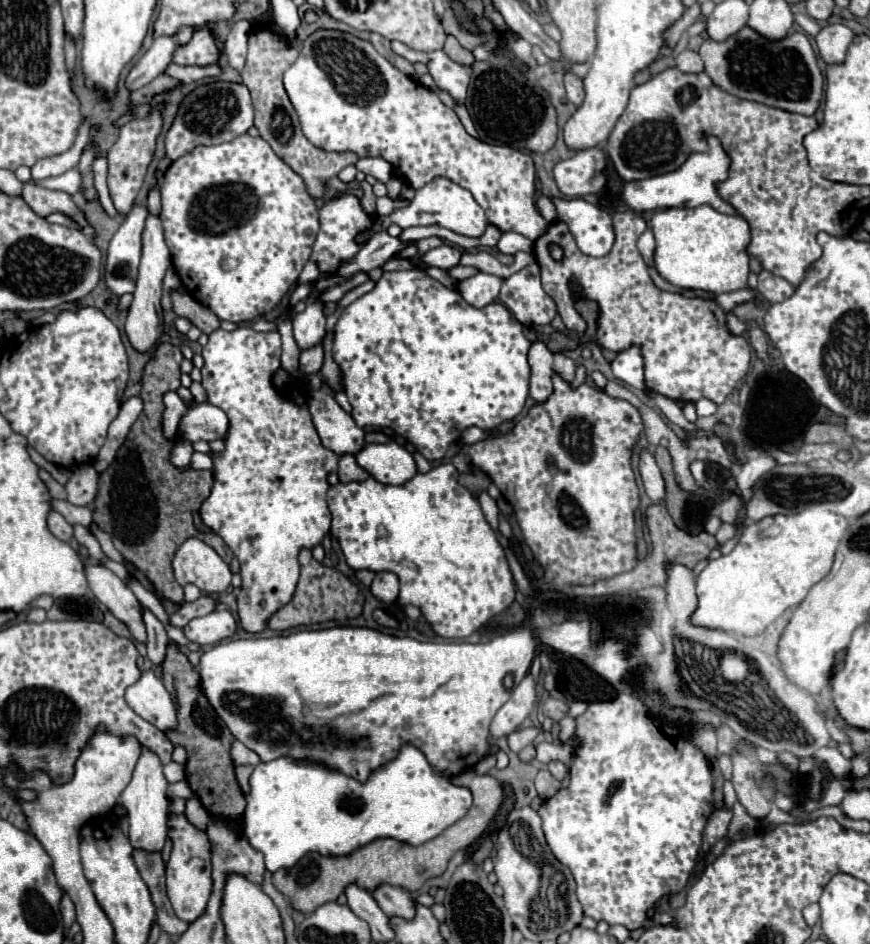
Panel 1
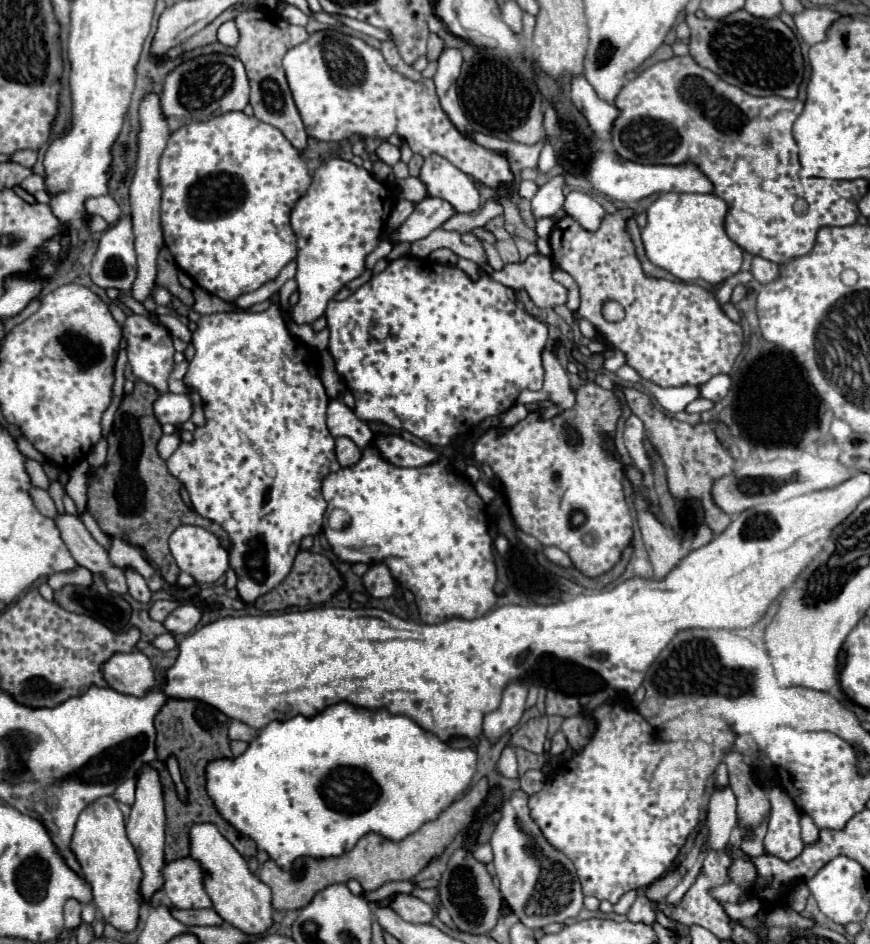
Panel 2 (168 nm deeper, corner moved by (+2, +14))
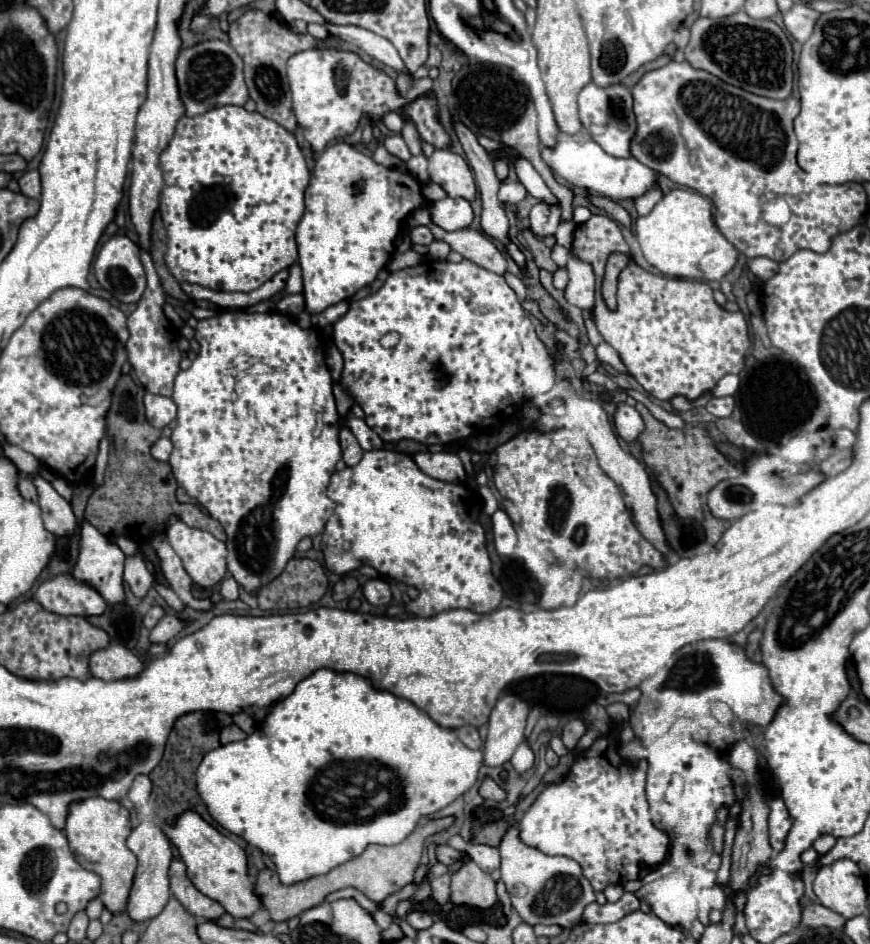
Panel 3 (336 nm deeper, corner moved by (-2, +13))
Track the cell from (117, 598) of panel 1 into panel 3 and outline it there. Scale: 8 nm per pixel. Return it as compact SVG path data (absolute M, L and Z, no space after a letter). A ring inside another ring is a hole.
M34 477L34 483L40 495L38 505L42 509L44 527L56 537L72 537L76 533L78 521L76 521L76 515L72 513L70 503L62 499L46 479Z

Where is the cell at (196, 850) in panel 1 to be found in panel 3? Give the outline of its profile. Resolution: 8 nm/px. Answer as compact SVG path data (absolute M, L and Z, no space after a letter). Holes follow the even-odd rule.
M172 861L170 865L170 889L172 889L172 895L182 903L182 907L196 917L214 921L224 913L224 907L220 903L202 895L192 885L192 881L186 875L186 865L182 861Z

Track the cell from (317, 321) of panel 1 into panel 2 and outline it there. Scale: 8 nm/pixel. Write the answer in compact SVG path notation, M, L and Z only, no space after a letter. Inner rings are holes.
M330 158L314 172L310 188L292 208L292 230L298 236L296 282L300 300L292 308L296 324L312 324L320 318L334 294L366 270L364 260L380 244L394 204L396 190L354 162Z

